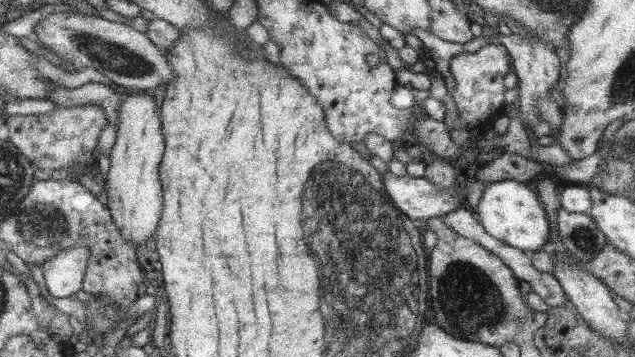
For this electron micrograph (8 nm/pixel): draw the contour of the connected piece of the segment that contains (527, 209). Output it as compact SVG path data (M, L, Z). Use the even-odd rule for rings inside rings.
M514 179L491 182L484 187L478 200L476 211L472 211L484 230L509 247L530 253L540 249L548 240L548 222L546 213L536 194Z

